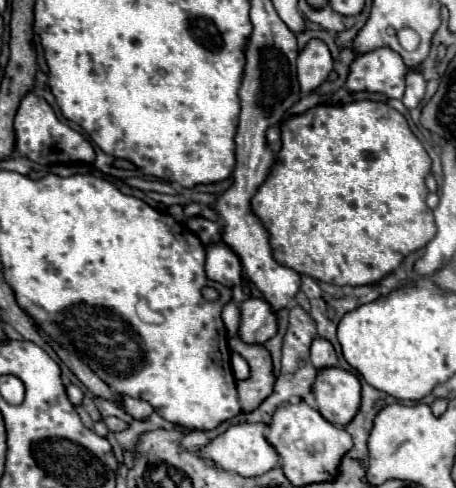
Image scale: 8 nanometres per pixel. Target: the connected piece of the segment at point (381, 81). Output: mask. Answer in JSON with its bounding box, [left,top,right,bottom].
[344,46,406,98]

